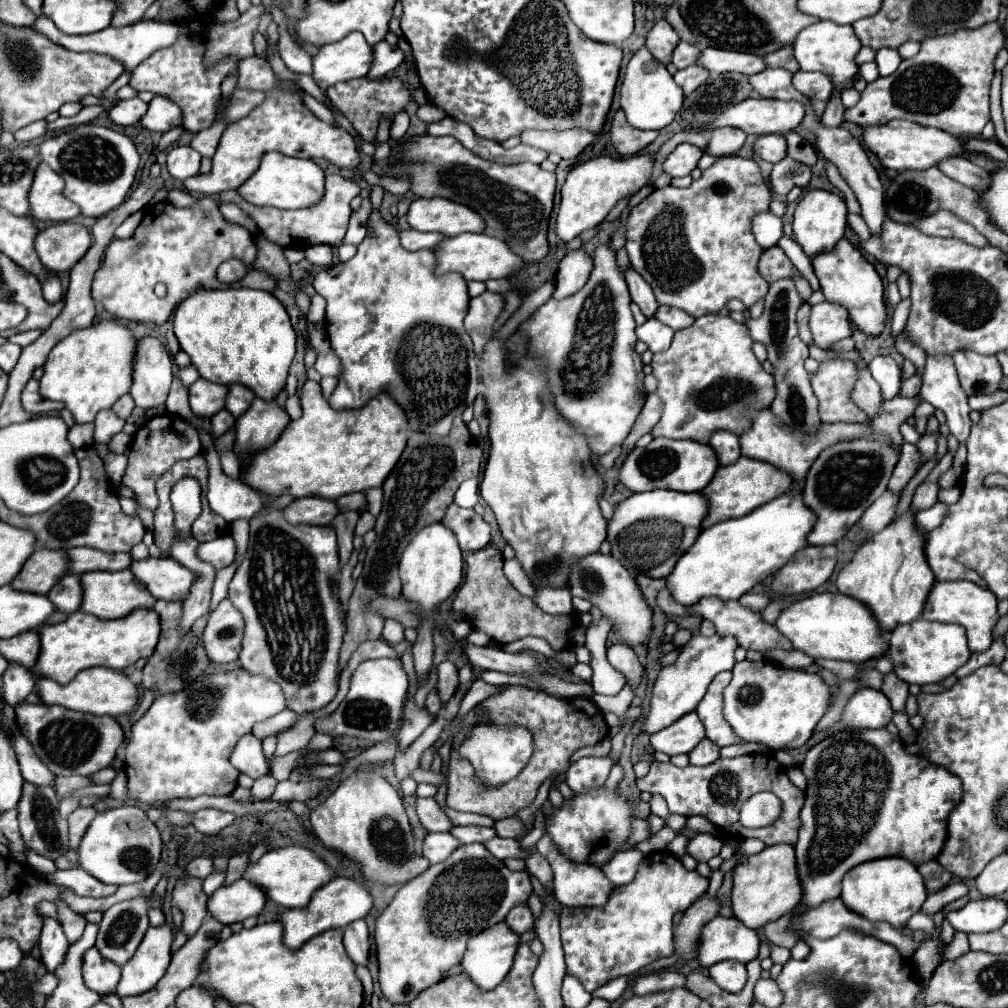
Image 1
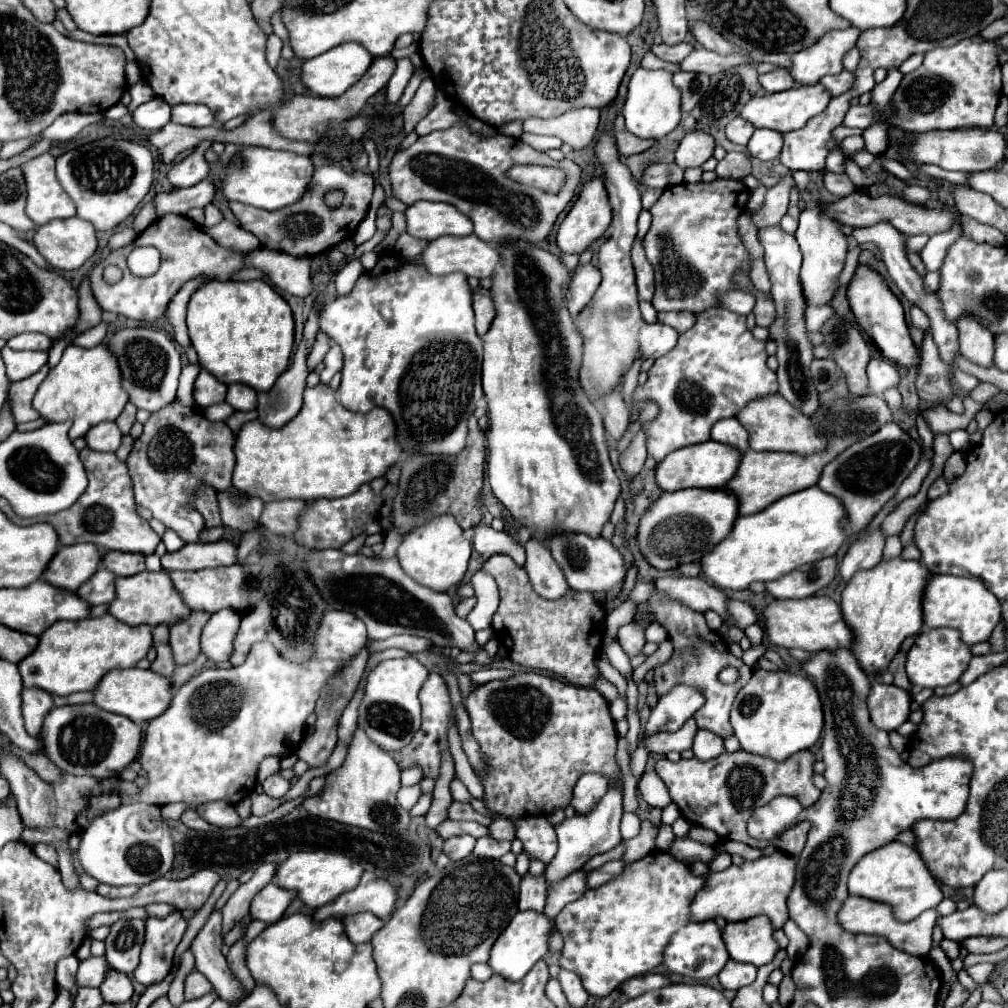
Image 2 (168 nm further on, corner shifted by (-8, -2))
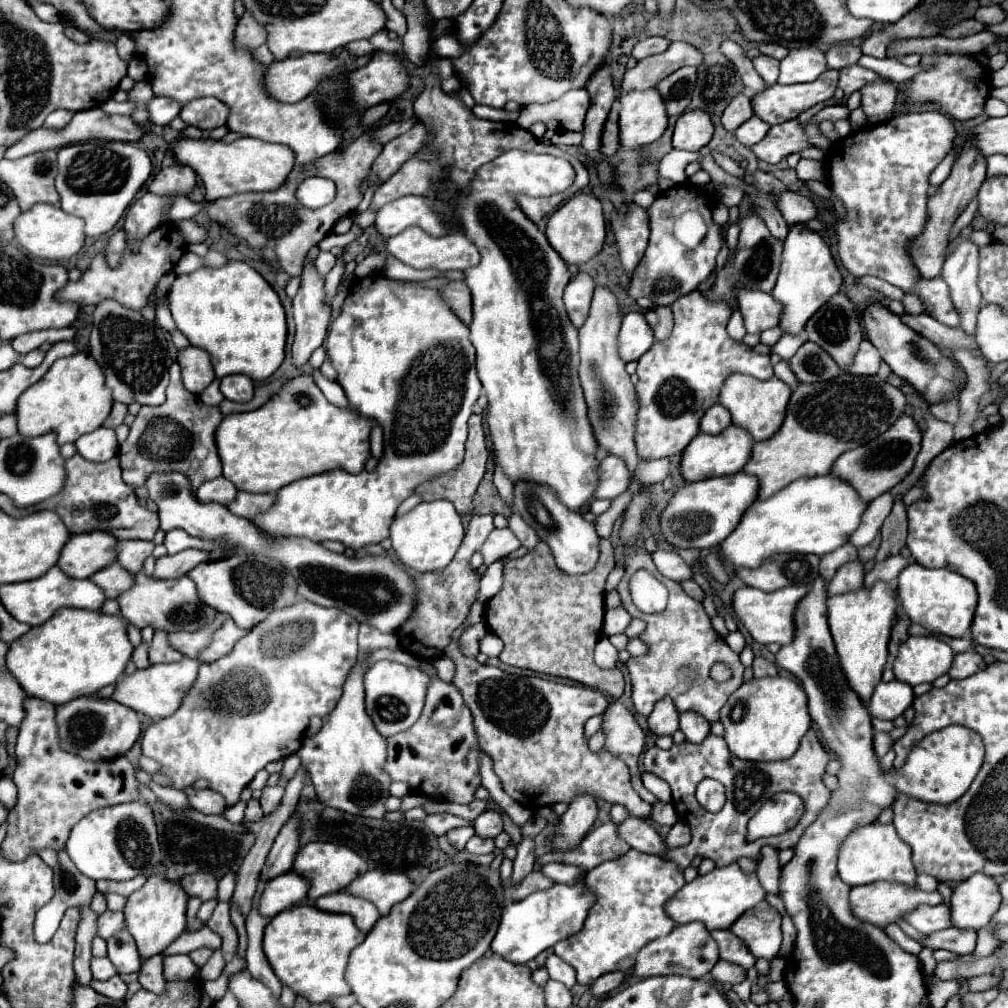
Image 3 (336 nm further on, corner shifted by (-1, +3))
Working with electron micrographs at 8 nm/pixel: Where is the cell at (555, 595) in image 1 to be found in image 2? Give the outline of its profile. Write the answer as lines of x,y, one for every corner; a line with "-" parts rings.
529,540
525,550
527,550
527,562
523,568
531,580
533,590
541,598
547,598
547,600
563,598
563,594
567,594
569,586
567,586
563,570
553,560
551,552
535,540

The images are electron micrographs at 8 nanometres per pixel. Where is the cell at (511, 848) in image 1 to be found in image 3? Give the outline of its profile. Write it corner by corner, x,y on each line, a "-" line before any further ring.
474,835
474,837
468,841
466,851
468,851
468,853
472,853
472,855
492,853
492,851
494,851
494,841
492,841
492,839
482,839
482,837

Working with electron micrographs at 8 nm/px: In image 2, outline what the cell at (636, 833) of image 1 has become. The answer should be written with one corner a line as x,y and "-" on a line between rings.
625,812
623,814
623,820
621,820
621,836
623,840
631,840
639,834
639,818
631,812

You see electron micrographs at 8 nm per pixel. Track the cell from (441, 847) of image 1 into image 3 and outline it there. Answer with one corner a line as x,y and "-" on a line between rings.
466,825
466,827
460,827
460,829
452,829
448,831
448,839
450,843
456,847
456,849
464,849
464,845
468,843
468,839
474,835
474,827
472,825

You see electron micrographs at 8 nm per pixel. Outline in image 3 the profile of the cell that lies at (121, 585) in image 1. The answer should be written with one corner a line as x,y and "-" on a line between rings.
144,573
136,575
136,583
132,589
124,591
118,599
120,611
126,617
128,623
134,627
152,627
154,631
196,631
208,625
212,617
216,617
216,609
210,609
210,605
204,605
198,597
196,583
190,577
180,577
180,579
152,579
146,577

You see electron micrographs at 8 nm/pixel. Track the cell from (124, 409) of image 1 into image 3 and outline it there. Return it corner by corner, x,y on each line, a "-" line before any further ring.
114,403
114,405
112,405
112,411
110,411
110,415
108,415
108,419
104,421
104,427
116,429
118,425
122,425
126,413
128,413
128,409
126,409
124,403

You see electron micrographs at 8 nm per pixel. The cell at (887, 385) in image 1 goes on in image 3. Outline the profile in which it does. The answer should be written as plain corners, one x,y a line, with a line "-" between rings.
864,339
860,343
858,353
854,355
852,365
848,365
846,371
852,373
852,375
876,375
880,361
882,361
880,353
874,349
874,345
868,339

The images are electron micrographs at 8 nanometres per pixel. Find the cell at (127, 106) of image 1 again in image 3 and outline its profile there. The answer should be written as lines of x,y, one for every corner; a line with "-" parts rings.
154,97
148,103
150,119
156,125
168,125
172,119
178,117
180,109
182,109
182,105
178,101
174,101
174,99
168,99
168,97

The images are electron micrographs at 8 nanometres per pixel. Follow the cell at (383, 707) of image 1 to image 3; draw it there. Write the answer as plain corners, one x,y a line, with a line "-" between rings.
378,661
368,669
368,673
364,675
366,711
372,717
374,727
382,737
390,737
394,733
406,731
410,725
416,723
424,707
428,683
430,683
430,677
420,669
406,667
394,661

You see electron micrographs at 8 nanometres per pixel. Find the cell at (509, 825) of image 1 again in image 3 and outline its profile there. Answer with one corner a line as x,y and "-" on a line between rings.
484,811
482,815
476,817
474,821
474,829
478,837
496,837
498,833
504,831
502,827
502,817
496,811

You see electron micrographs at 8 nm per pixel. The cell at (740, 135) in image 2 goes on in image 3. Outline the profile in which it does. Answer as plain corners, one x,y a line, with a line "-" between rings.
738,93
722,113
722,125
726,131
734,131
754,115
752,101
746,93

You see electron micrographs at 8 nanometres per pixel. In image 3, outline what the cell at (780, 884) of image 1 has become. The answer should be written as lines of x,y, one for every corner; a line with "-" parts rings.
732,863
728,867
716,867
708,875
698,875
694,881
686,883
672,899
666,901
664,911
676,925
700,921
706,925
708,931
728,929
744,911
764,901
764,895
766,891
758,883
756,873
744,875
742,869
736,863

